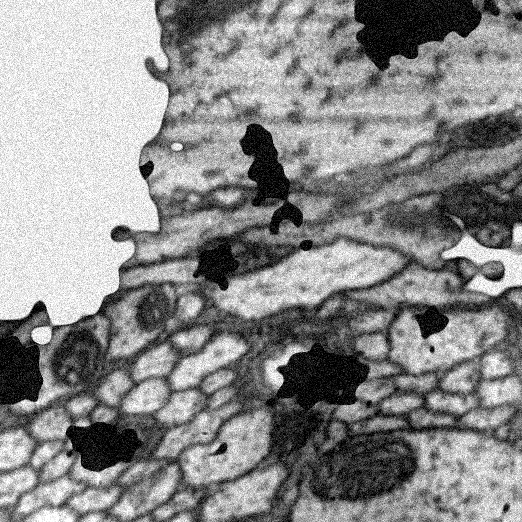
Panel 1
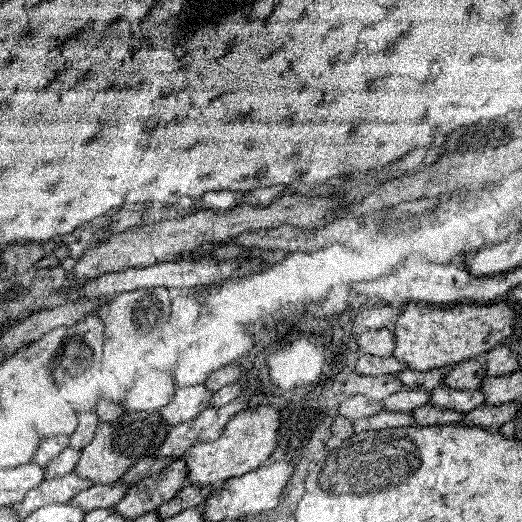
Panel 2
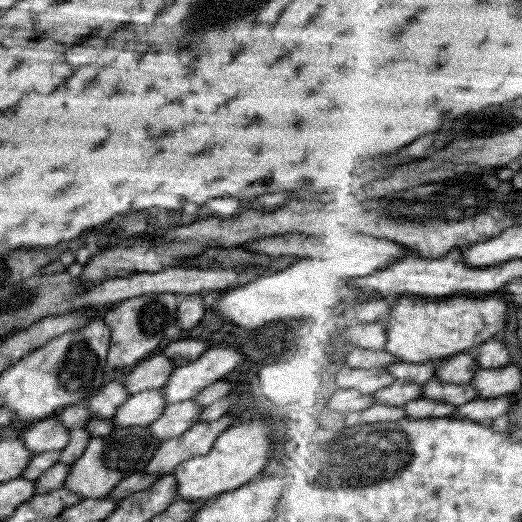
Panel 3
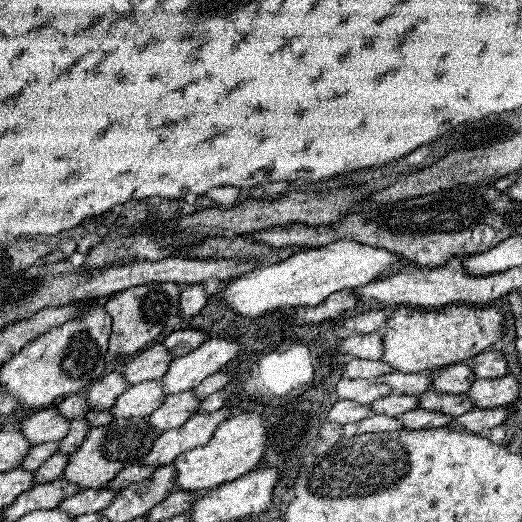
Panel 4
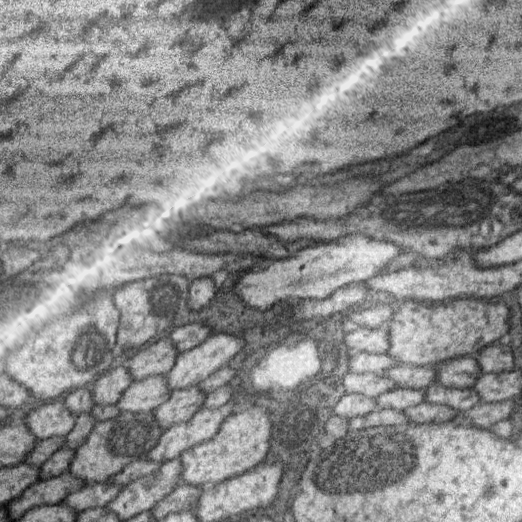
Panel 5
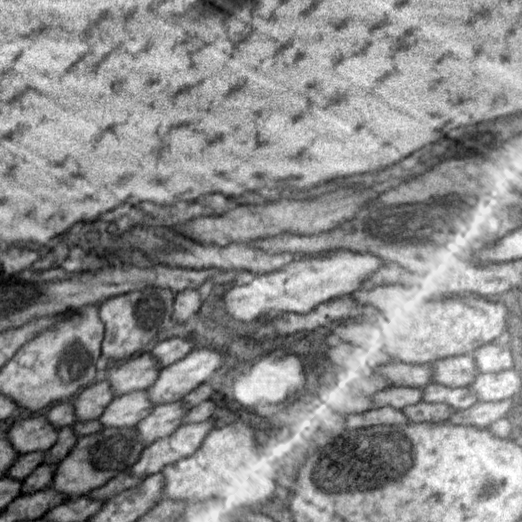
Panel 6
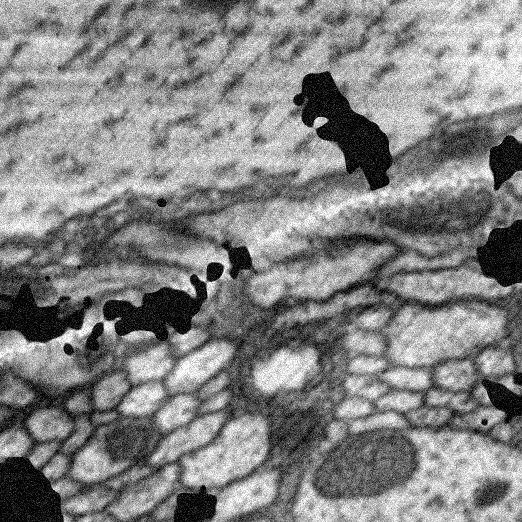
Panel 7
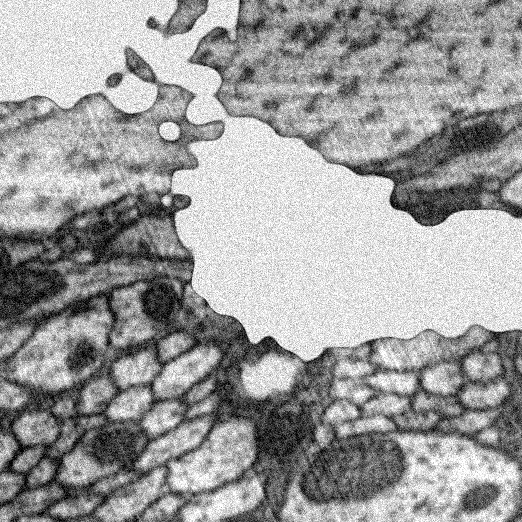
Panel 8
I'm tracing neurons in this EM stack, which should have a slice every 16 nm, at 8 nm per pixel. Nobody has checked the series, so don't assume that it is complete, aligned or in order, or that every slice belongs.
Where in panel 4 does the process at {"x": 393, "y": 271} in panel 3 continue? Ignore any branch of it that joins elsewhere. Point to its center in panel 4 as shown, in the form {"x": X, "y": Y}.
{"x": 430, "y": 289}

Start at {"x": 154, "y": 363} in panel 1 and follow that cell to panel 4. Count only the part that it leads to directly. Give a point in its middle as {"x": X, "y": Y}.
{"x": 152, "y": 364}

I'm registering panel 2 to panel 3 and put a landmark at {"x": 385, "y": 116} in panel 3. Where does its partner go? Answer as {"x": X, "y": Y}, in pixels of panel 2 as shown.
{"x": 379, "y": 130}

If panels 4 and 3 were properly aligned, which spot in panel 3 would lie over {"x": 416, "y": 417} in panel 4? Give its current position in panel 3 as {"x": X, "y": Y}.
{"x": 417, "y": 407}

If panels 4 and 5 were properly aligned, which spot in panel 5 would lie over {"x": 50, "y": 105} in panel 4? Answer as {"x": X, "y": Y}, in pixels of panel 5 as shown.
{"x": 42, "y": 111}

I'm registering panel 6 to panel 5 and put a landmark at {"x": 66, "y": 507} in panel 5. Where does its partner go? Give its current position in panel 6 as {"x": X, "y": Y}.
{"x": 50, "y": 521}

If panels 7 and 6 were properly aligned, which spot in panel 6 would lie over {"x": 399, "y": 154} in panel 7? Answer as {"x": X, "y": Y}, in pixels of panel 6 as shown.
{"x": 402, "y": 158}

